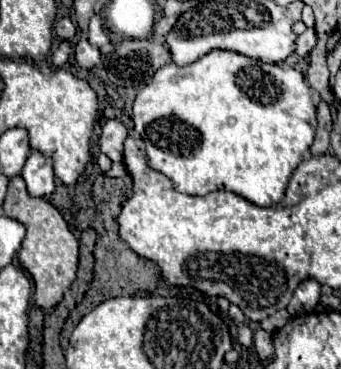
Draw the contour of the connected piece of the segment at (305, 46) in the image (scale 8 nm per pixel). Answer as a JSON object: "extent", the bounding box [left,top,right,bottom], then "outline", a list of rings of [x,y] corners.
{"extent":[295,29,317,57],"outline":[[[307,29],[305,33],[297,35],[297,49],[295,49],[297,55],[305,57],[311,51],[311,47],[315,45],[315,41],[317,41],[317,37],[315,37],[315,31],[313,29]]]}

